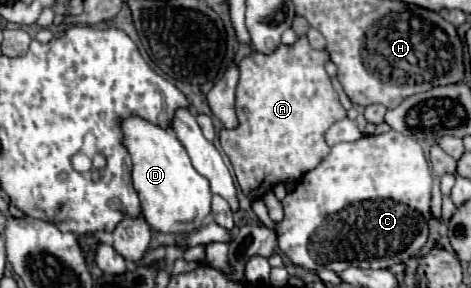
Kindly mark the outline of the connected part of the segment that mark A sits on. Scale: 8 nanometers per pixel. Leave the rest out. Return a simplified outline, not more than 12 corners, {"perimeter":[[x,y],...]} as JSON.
{"perimeter":[[307,35],[239,63],[219,141],[263,197],[327,157],[347,115]]}

